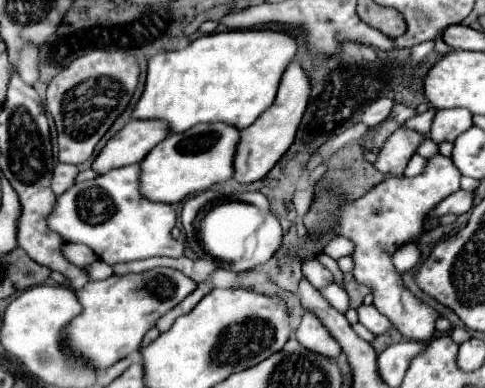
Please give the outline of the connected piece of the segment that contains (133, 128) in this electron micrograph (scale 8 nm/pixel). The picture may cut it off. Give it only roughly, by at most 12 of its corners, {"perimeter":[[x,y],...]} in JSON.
{"perimeter":[[131,121],[107,141],[91,169],[141,163],[167,135],[163,121]]}

